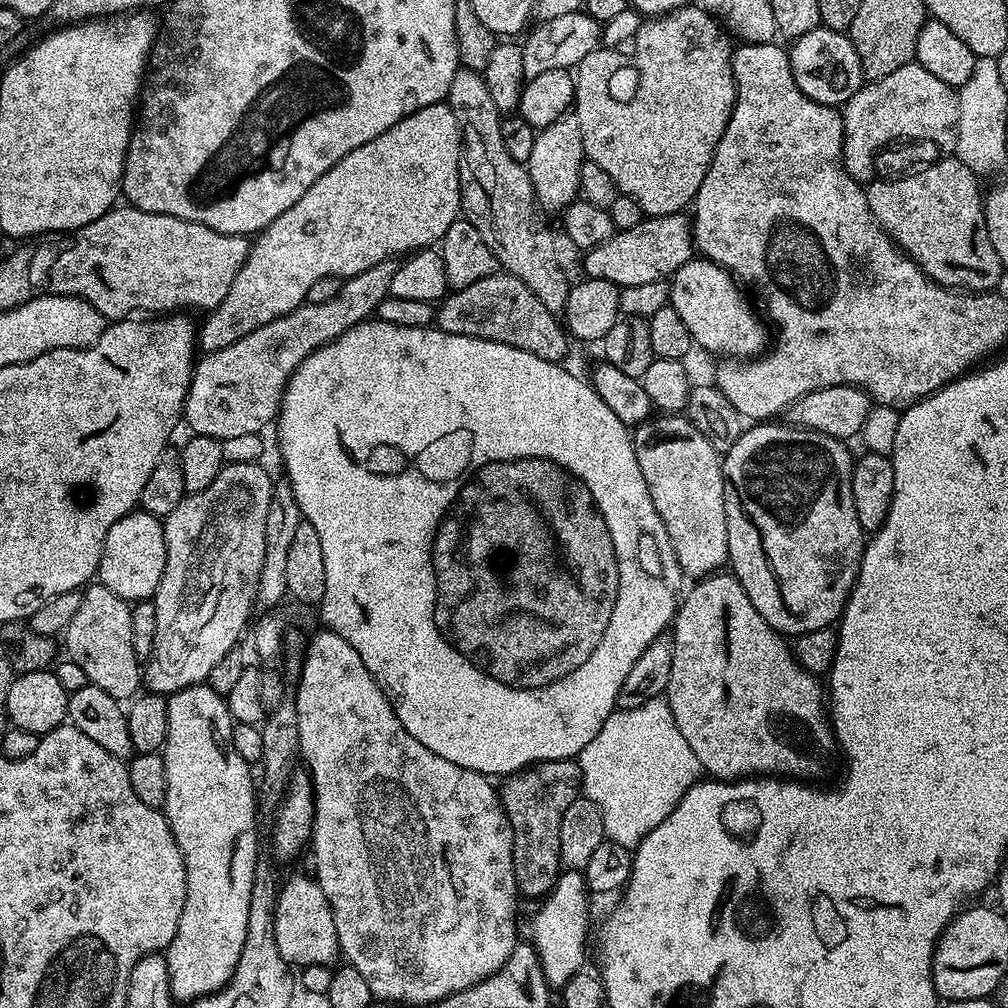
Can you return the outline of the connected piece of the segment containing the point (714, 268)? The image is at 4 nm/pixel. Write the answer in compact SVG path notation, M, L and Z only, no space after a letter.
M693 258L670 277L670 283L671 306L686 322L686 330L690 330L697 349L705 348L716 358L755 358L765 351L770 340L769 329L768 332L764 329L765 321L756 317L755 310L740 293L737 277L727 268L712 260Z

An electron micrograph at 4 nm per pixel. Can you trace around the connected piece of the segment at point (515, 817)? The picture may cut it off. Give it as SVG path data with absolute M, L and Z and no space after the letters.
M575 759L538 762L522 772L513 772L499 789L500 802L512 827L514 878L521 897L544 898L554 888L562 871L560 827L562 814L581 795L580 766Z

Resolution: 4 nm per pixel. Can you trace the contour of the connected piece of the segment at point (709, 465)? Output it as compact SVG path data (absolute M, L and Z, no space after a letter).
M660 414L645 420L635 429L634 443L638 470L646 478L654 510L670 534L685 577L703 578L721 571L730 555L721 453L684 414Z

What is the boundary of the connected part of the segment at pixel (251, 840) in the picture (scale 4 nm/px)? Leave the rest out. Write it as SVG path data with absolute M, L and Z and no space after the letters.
M205 682L171 693L168 701L168 733L162 755L166 766L166 802L162 809L168 819L176 845L184 856L186 866L186 906L178 918L178 930L168 943L166 959L173 1001L191 1002L226 987L238 966L246 940L250 915L250 894L258 845L256 846L256 810L258 792L250 766L234 750L234 723L228 702Z

